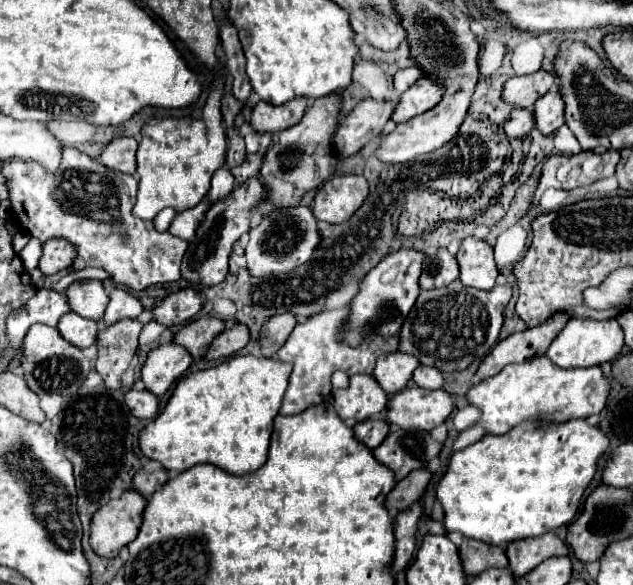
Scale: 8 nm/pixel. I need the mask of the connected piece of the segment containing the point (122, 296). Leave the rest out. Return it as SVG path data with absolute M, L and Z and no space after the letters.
M114 288L114 292L110 294L110 302L104 314L104 322L106 324L114 324L122 318L136 318L142 312L142 302L138 298L134 298L130 292L122 290L122 288Z

